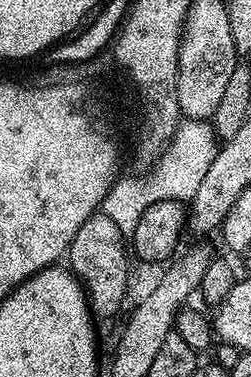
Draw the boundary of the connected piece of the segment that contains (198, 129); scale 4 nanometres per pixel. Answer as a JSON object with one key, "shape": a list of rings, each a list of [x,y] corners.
{"shape":[[[186,119],[179,122],[174,130],[174,136],[166,144],[166,150],[158,156],[156,162],[149,168],[150,176],[147,179],[125,179],[119,177],[114,180],[112,189],[104,197],[101,205],[108,217],[116,224],[116,229],[124,236],[133,236],[136,225],[148,209],[148,205],[156,205],[156,201],[189,201],[196,189],[200,189],[208,168],[216,157],[220,146],[220,140],[214,134],[213,126],[209,122],[200,119]]]}

